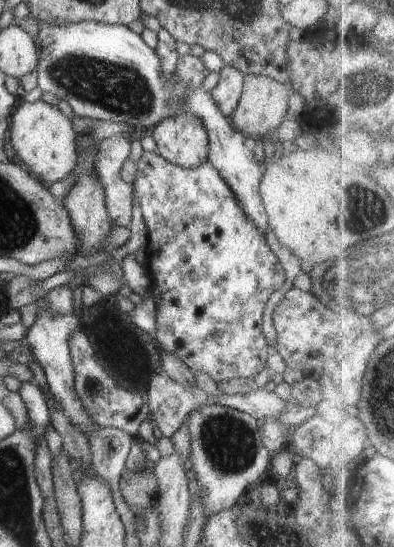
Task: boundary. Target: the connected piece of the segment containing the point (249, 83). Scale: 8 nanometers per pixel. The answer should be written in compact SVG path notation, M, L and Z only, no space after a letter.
M245 75L241 97L234 112L229 116L232 126L246 136L264 140L272 138L274 131L285 119L290 92L291 89L287 84L273 78L264 75Z

